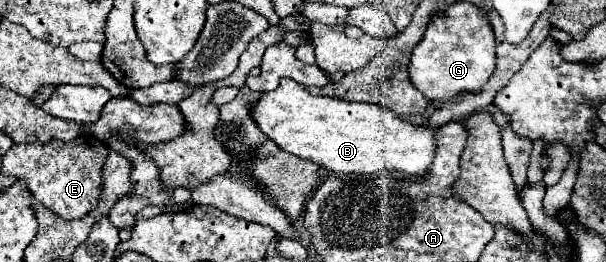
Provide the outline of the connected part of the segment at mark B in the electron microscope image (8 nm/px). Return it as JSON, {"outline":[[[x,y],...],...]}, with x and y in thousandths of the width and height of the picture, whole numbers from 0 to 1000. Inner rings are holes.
{"outline":[[[464,302],[460,340],[434,363],[427,401],[421,401],[421,462],[464,569],[513,607],[556,668],[596,668],[642,645],[675,676],[698,676],[708,645],[721,569],[721,492],[685,477],[619,393],[510,370],[510,401],[503,401],[507,347],[483,302]]]}

